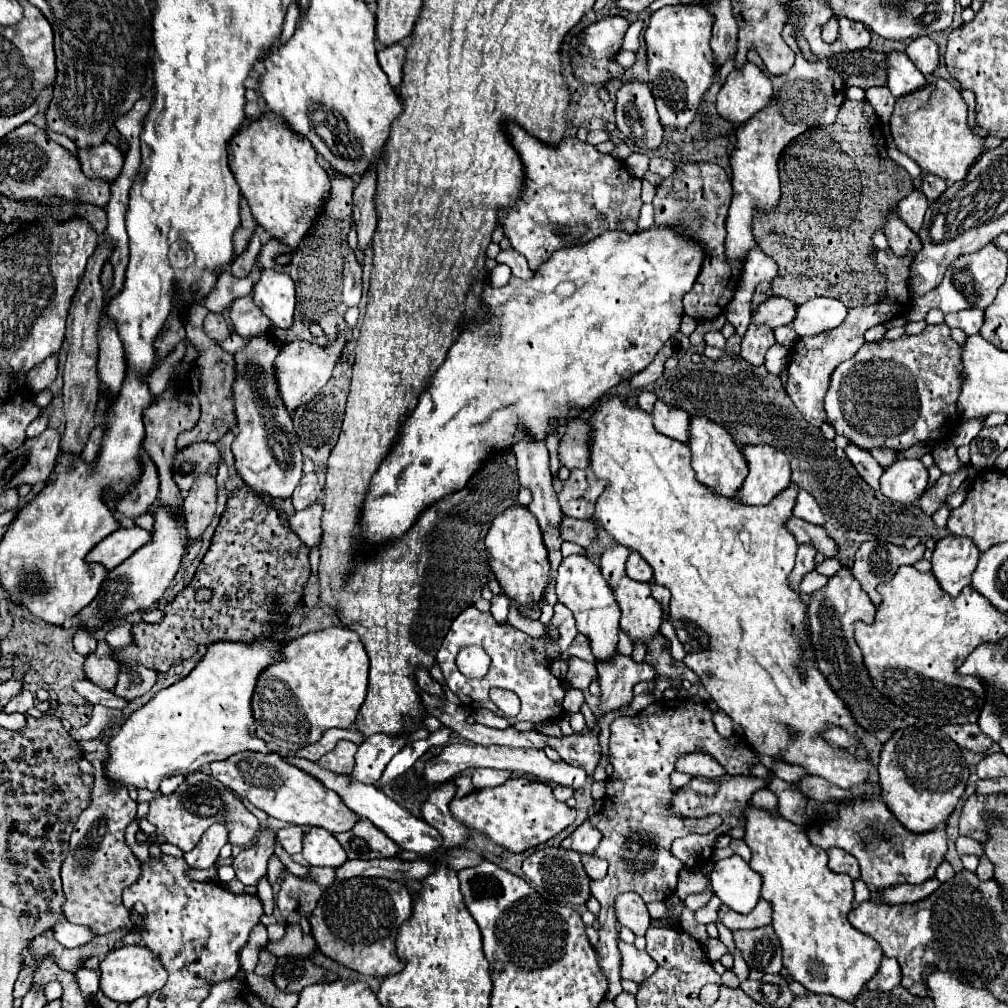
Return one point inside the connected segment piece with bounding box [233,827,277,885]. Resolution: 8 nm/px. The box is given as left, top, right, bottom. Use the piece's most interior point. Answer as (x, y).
(250, 865)

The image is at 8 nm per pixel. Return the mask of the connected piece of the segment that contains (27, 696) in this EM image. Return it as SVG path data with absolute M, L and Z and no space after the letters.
M23 689L3 707L3 713L27 713L27 709L31 709L33 705L35 705L35 695Z

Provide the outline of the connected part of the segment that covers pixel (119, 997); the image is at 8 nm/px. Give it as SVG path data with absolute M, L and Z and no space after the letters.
M133 945L133 947L119 947L111 951L103 961L101 961L101 991L117 1001L117 1003L133 1003L135 999L143 995L151 995L163 987L167 981L167 971L159 963L159 959L153 955L151 949Z

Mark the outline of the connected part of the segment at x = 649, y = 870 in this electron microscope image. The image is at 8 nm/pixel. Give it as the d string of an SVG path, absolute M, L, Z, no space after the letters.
M687 697L677 703L675 703L675 699L657 699L651 705L647 705L643 711L639 711L635 717L617 717L611 723L609 763L613 765L613 775L605 783L607 789L605 789L601 811L589 819L603 833L603 839L601 839L599 847L595 849L595 855L609 863L609 871L607 871L605 879L597 879L591 883L591 895L601 903L601 911L597 917L597 921L601 923L601 929L599 929L599 943L597 943L595 951L597 951L601 973L605 975L605 979L609 983L609 987L605 991L605 999L609 999L609 1001L613 1001L623 991L621 975L619 975L619 949L617 949L619 933L617 933L617 923L615 923L615 913L613 913L615 895L619 895L623 891L635 891L641 895L641 899L645 903L669 899L675 893L677 877L681 871L681 869L677 869L677 859L671 855L673 839L689 835L689 833L709 833L723 823L723 819L719 815L711 815L705 819L685 819L685 817L673 815L673 811L671 811L671 799L673 799L675 789L673 789L669 777L675 771L675 761L679 755L697 751L697 749L705 749L707 753L711 753L725 767L727 773L747 775L749 765L757 763L755 751L749 747L745 737L733 735L731 739L723 739L715 731L715 725L711 721L711 711L707 709L705 701L701 701L699 697Z

